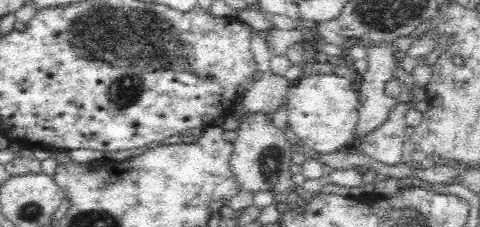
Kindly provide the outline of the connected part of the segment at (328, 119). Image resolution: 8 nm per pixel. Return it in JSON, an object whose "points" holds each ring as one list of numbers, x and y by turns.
{"points":[[304,72,292,83,288,93,289,129,318,155,350,148,359,106,360,96,345,77]]}

